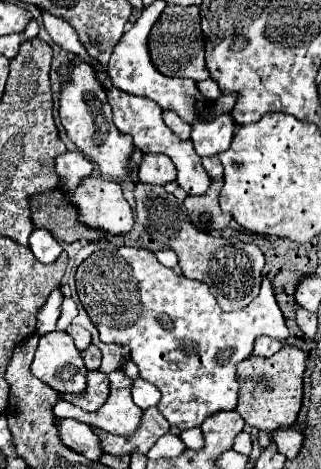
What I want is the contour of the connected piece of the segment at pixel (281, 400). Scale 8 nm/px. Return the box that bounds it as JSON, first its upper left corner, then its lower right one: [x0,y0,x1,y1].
[237,345,305,433]

